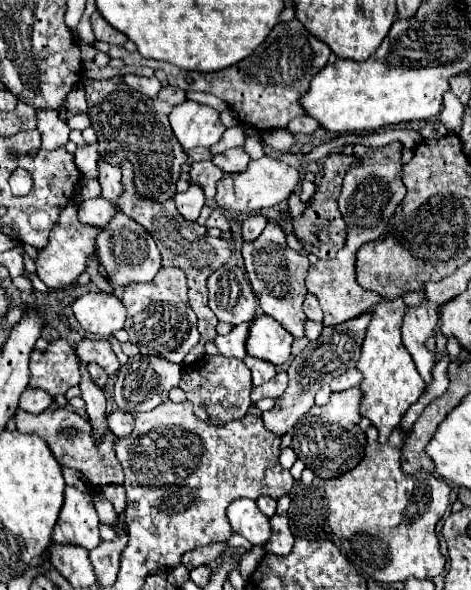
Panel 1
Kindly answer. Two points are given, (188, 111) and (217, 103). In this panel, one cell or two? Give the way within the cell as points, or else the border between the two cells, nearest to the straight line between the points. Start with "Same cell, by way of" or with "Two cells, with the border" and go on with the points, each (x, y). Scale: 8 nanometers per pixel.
Two cells, with the border (188, 100), (193, 100), (194, 102), (198, 102), (198, 104), (203, 104), (204, 106), (210, 106), (210, 108), (215, 108), (220, 113)

